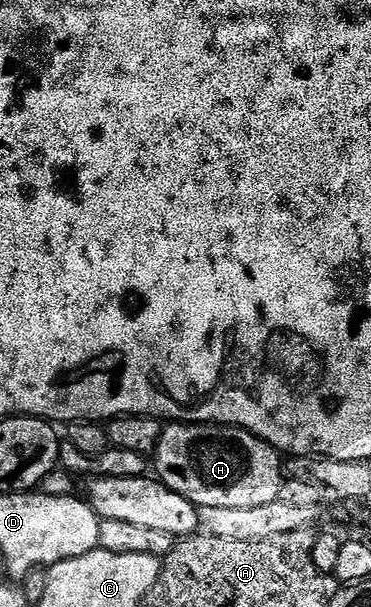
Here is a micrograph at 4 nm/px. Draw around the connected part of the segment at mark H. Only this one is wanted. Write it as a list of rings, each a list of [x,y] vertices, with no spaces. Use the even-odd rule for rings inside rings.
[[[205,422],[164,425],[153,455],[153,470],[159,481],[173,488],[173,492],[185,496],[185,500],[195,506],[205,508],[258,508],[261,504],[273,504],[273,500],[279,498],[279,489],[285,480],[281,454],[275,447],[240,426],[217,426]]]

